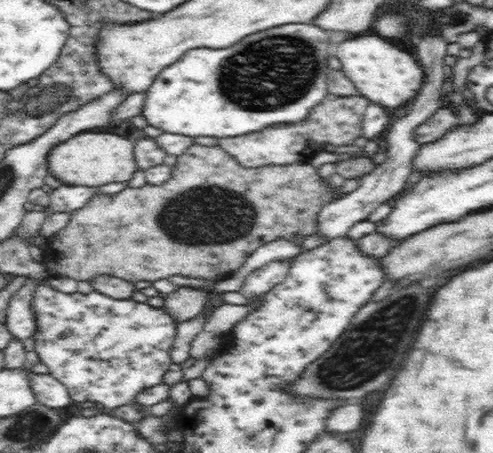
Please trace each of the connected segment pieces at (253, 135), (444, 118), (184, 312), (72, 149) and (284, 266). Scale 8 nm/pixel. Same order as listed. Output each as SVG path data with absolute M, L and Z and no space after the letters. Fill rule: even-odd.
M327 92L318 104L311 106L308 116L300 122L294 122L294 126L270 124L262 130L248 132L244 136L214 139L214 145L231 154L239 164L244 164L244 168L300 162L306 164L323 149L354 149L355 140L362 136L362 120L369 104L370 101L360 94L338 96Z
M450 106L440 107L432 116L424 122L418 123L413 128L413 139L418 145L434 142L443 135L443 132L454 125L457 125L459 118Z
M181 287L176 292L170 292L163 299L161 308L170 313L176 323L194 318L201 308L210 304L206 301L206 293Z
M95 130L84 131L66 143L60 144L49 153L51 175L59 180L62 185L88 186L97 188L110 184L110 182L126 182L132 178L132 174L138 170L135 164L135 156L132 156L132 142L114 136L114 134L100 134Z
M294 257L267 262L264 266L251 272L245 278L243 288L240 292L246 298L254 298L258 295L262 296L264 293L269 292L285 279L292 260L294 260Z

